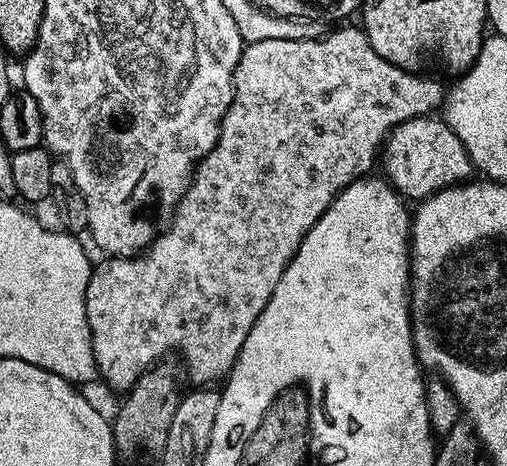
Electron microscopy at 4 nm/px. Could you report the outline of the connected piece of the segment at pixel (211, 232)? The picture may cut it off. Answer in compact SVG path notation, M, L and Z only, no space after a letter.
M342 27L331 28L334 30L330 34L326 33L318 38L268 39L247 44L240 55L240 63L236 63L234 68L234 98L222 120L222 130L216 147L212 147L206 158L199 161L185 195L174 209L174 217L169 225L141 253L132 257L102 259L106 261L100 262L99 265L97 262L93 266L86 292L86 318L92 335L92 351L98 377L106 380L112 388L129 391L140 379L142 372L163 360L169 354L166 353L169 349L179 349L182 352L180 361L191 386L210 387L229 377L230 368L240 355L240 347L244 347L244 339L248 339L248 331L252 331L256 319L260 319L264 307L268 307L268 299L272 299L272 291L276 291L280 275L284 275L288 263L296 255L308 231L312 231L312 227L322 218L324 211L328 211L330 204L343 189L347 189L354 181L365 178L369 174L366 172L373 165L375 168L388 134L397 125L413 117L433 114L434 108L443 104L444 85L442 89L436 78L418 77L422 75L385 61L380 55L376 55L361 28L338 28Z

